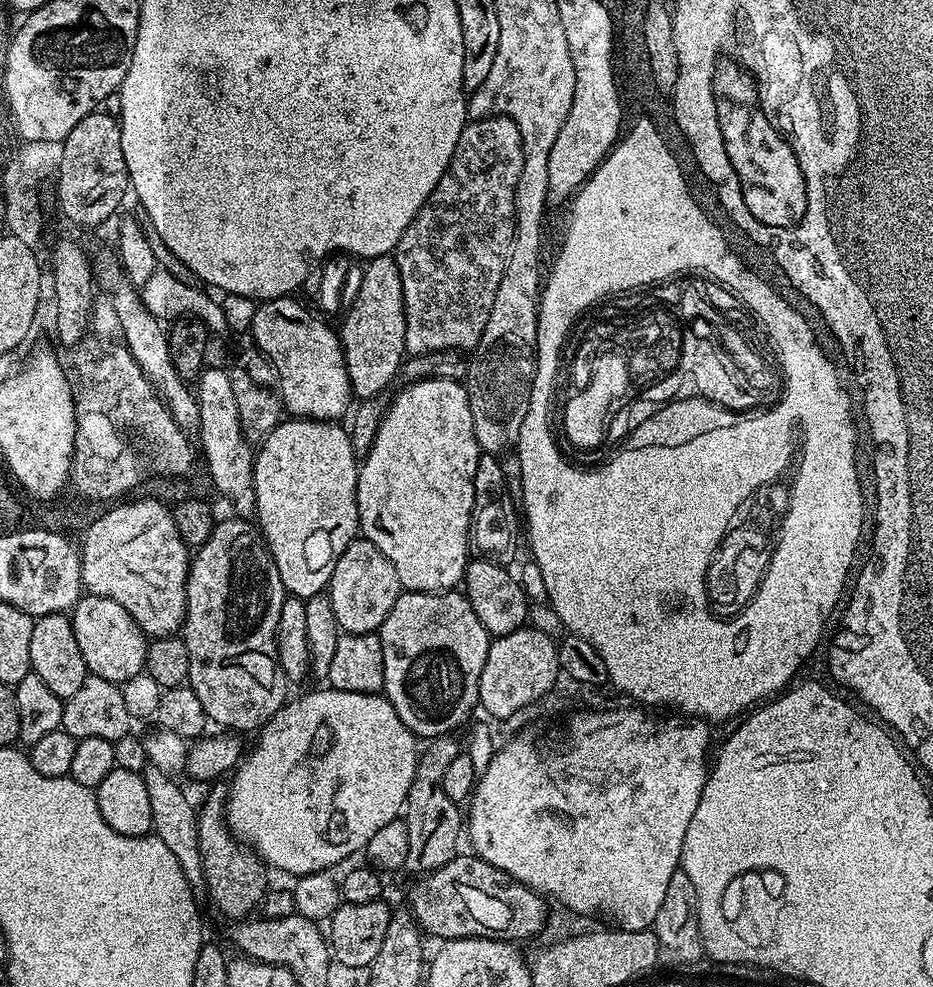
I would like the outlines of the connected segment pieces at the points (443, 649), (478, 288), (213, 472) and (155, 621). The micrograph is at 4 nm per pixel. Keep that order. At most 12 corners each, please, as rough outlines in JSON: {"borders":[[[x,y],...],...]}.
{"borders":[[[401,591],[383,695],[417,738],[479,705],[490,637],[463,591]],[[469,120],[406,226],[406,349],[464,352],[514,242],[522,138]],[[205,367],[194,391],[215,488],[251,517],[255,455],[229,373]],[[169,505],[83,533],[82,584],[145,636],[184,627],[190,549]]]}

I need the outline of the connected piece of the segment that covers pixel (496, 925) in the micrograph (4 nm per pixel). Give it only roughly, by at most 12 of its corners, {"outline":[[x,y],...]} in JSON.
{"outline":[[475,854],[417,879],[429,937],[519,942],[545,897]]}

